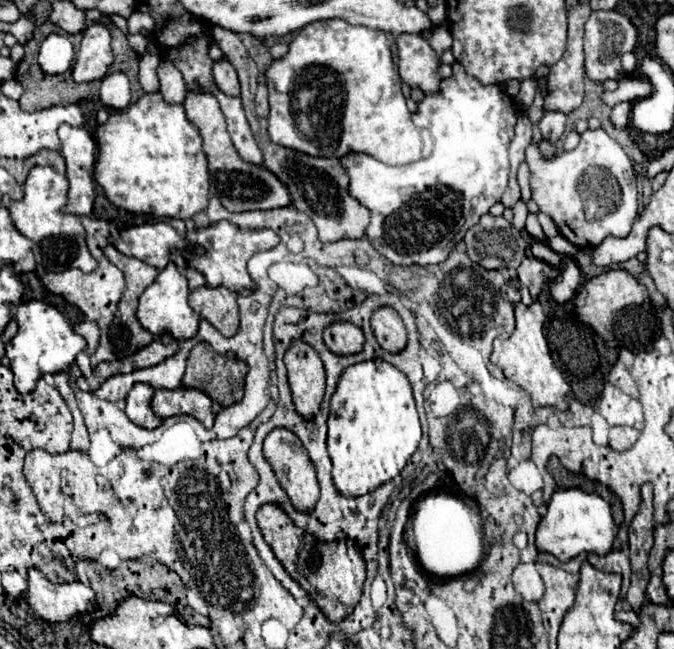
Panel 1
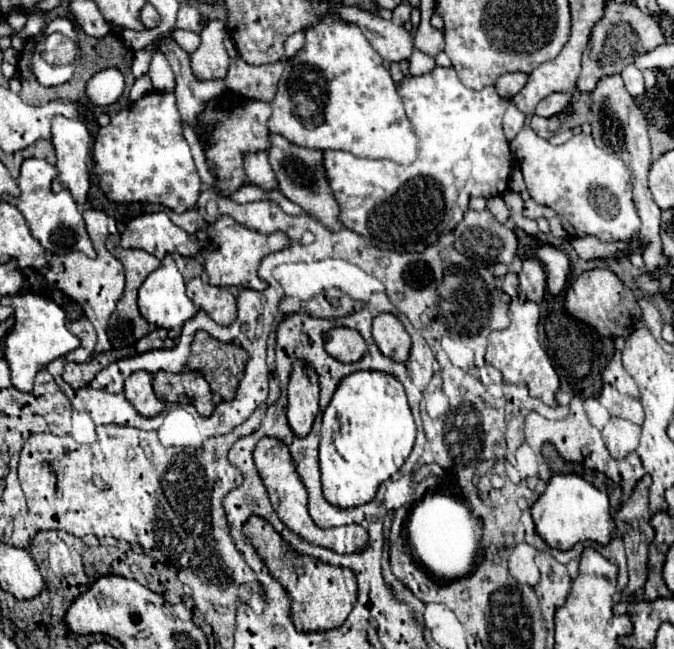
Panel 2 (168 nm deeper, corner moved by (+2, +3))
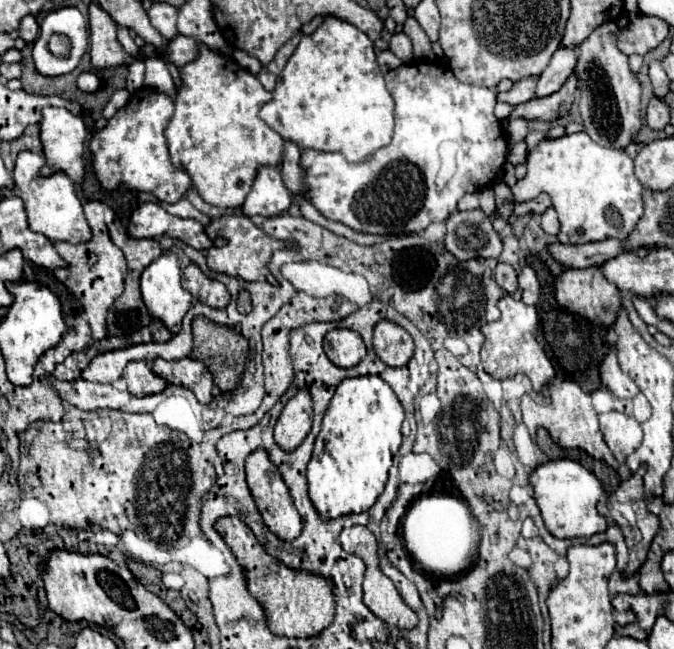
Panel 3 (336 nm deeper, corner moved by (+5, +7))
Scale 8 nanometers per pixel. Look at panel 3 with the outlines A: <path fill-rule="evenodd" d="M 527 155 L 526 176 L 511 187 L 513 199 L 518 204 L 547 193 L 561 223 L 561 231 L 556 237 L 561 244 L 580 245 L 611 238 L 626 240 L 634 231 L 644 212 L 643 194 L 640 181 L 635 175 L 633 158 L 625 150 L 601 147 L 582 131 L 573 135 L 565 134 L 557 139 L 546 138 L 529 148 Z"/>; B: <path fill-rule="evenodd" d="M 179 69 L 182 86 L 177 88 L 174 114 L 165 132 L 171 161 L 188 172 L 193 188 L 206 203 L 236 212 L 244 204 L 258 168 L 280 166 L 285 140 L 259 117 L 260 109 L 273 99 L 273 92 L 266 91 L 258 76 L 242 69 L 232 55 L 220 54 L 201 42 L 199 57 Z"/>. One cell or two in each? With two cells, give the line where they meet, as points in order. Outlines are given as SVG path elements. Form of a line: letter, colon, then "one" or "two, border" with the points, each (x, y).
A: one
B: one

